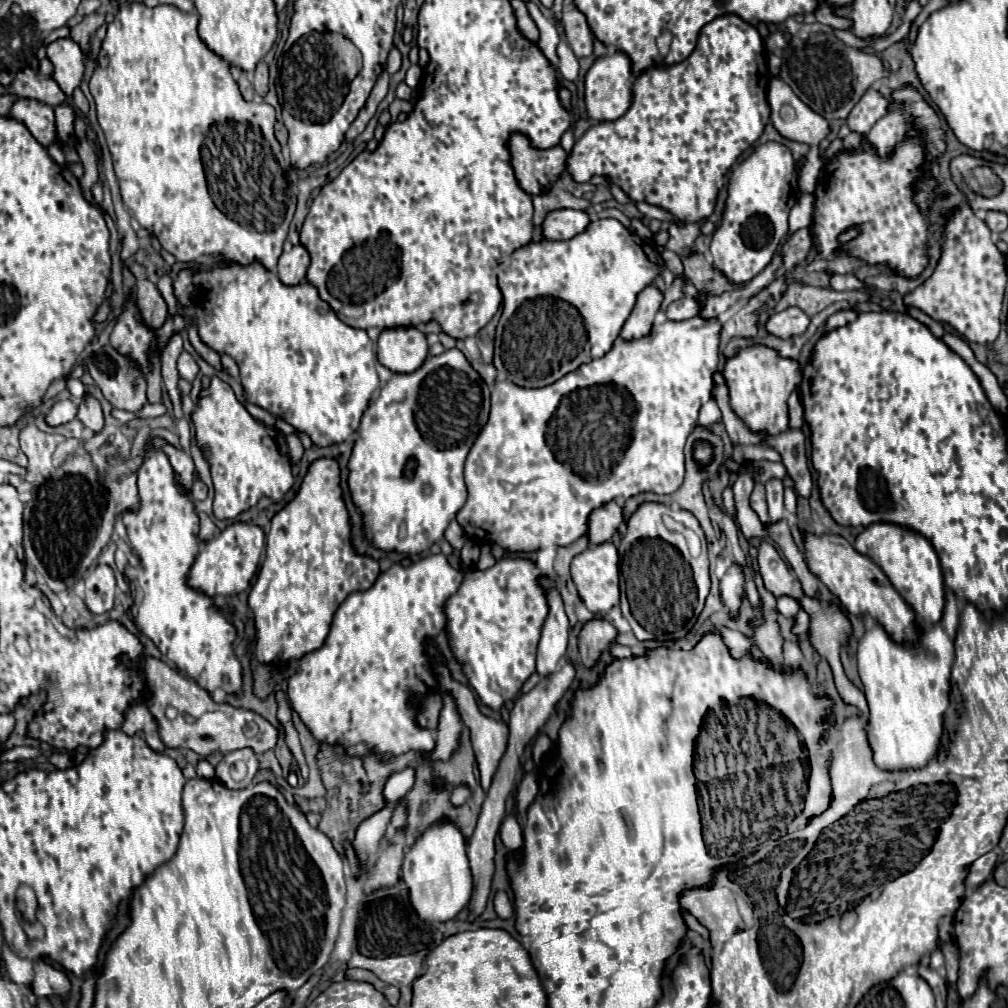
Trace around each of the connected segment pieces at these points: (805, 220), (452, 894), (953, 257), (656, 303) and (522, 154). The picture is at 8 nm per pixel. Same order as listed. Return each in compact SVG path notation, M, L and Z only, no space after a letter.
M803 194L799 198L799 202L793 206L791 214L789 214L789 236L795 234L797 230L809 226L811 224L811 216L813 216L813 196L811 194Z
M451 822L431 826L411 844L401 874L409 888L411 906L421 920L427 920L427 924L453 920L471 898L473 880L465 854L465 838Z
M971 208L959 210L947 224L947 240L933 276L907 294L905 306L915 306L933 320L953 326L969 342L993 344L1001 332L1001 304L1007 284L1005 254L991 240L991 230Z
M649 284L647 288L643 288L637 296L637 304L635 304L631 316L627 318L627 322L621 330L621 336L625 340L635 340L635 338L647 336L647 332L651 332L653 318L655 318L657 310L661 308L661 302L663 302L663 292L657 286Z
M513 132L507 140L507 148L517 182L527 194L541 194L547 184L565 170L567 152L561 146L541 150L531 146L525 134Z

